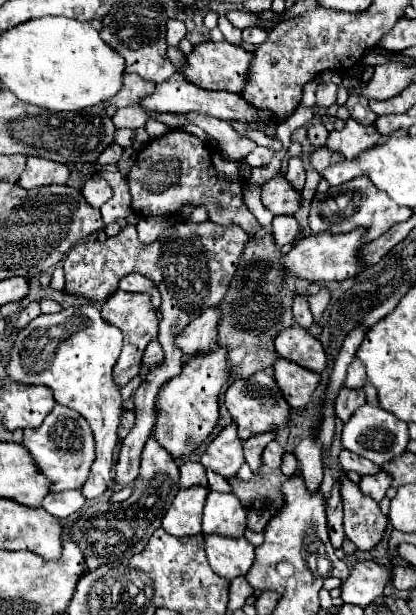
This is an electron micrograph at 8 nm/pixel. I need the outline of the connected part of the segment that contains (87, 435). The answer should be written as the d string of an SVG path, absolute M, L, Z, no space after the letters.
M55 404L51 414L39 428L27 428L23 444L35 458L41 472L53 480L51 492L81 488L89 476L91 464L95 462L95 440L91 434L91 426L83 416L67 406Z

